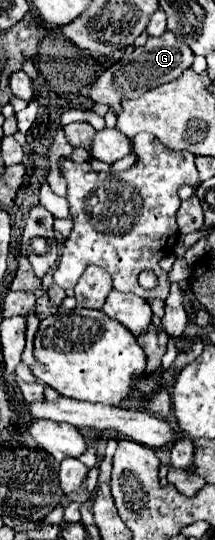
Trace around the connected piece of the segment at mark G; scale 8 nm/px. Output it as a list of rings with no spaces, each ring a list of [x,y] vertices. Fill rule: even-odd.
[[[166,30],[164,36],[148,38],[148,42],[144,46],[136,48],[132,54],[128,54],[126,58],[116,62],[112,68],[102,72],[98,76],[98,80],[92,84],[90,96],[94,102],[108,104],[116,112],[120,112],[120,100],[122,98],[138,98],[144,92],[152,90],[164,82],[172,82],[172,80],[180,78],[180,74],[186,68],[190,68],[192,62],[194,62],[194,52],[184,42],[180,42],[174,32]]]

